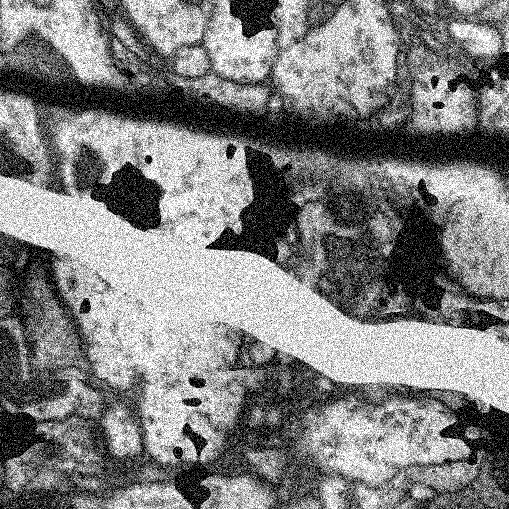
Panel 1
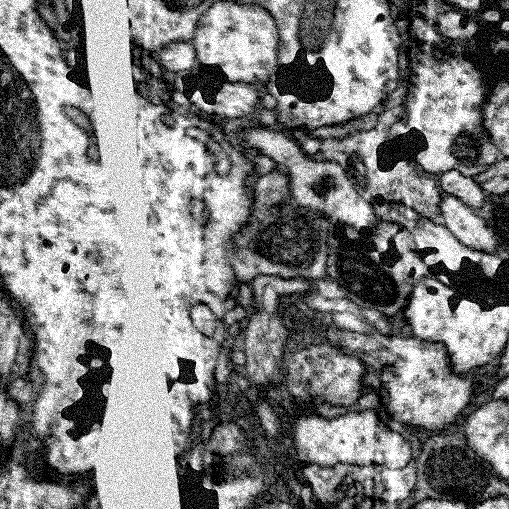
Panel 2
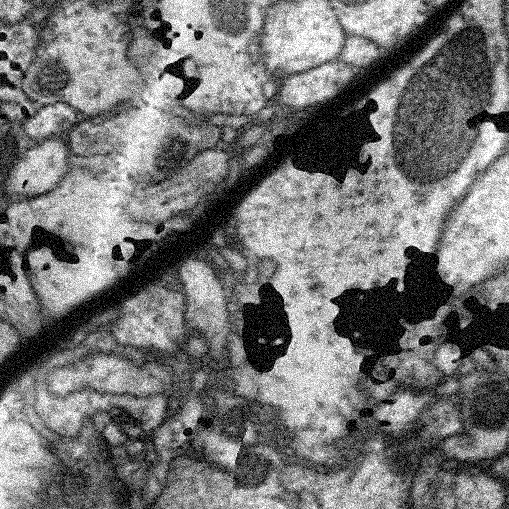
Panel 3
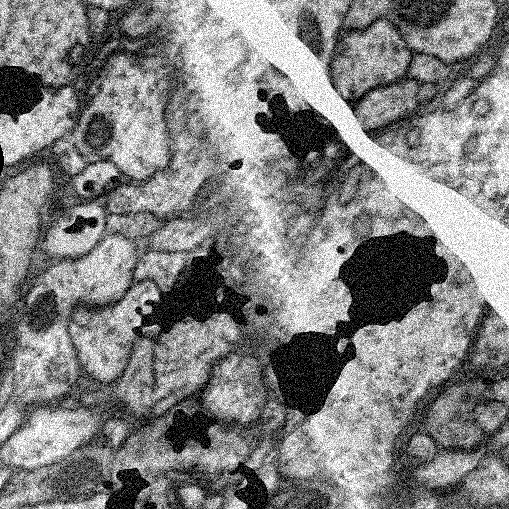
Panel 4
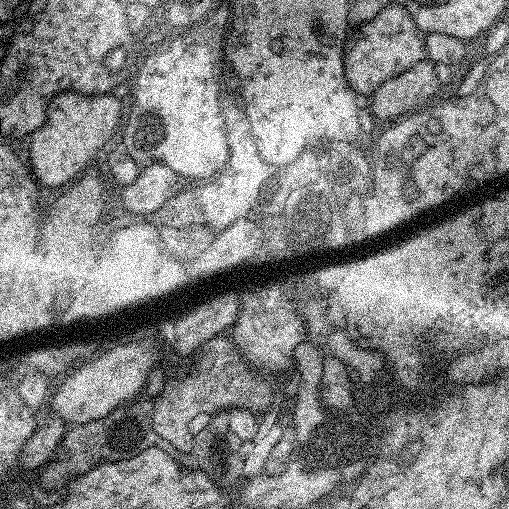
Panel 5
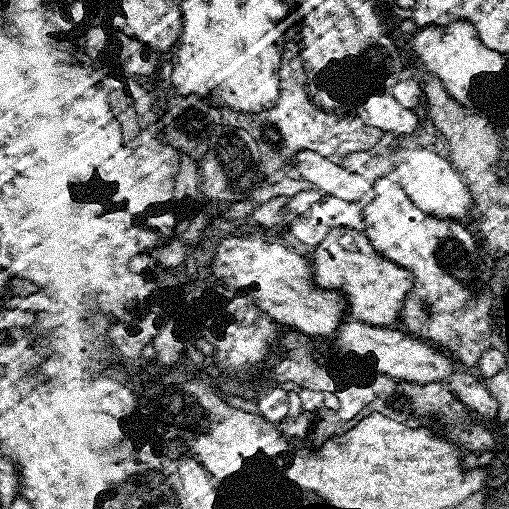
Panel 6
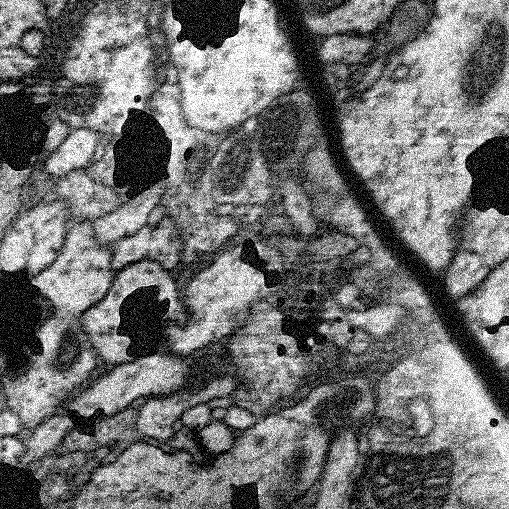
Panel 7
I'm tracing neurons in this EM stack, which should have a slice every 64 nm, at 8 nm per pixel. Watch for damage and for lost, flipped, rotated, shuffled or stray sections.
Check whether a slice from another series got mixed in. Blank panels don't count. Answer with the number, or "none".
none

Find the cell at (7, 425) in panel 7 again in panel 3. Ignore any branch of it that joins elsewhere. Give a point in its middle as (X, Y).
(4, 339)

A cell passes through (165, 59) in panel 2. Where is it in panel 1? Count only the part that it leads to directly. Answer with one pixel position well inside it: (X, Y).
(190, 63)

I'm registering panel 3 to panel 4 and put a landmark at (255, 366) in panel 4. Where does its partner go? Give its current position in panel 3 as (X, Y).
(180, 301)

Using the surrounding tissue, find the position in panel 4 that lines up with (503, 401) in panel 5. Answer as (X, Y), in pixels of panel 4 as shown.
(452, 504)

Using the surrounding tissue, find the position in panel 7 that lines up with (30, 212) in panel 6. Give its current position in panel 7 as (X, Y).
(422, 209)

